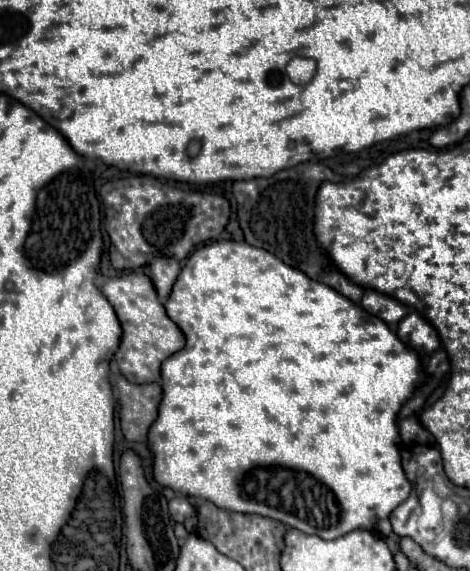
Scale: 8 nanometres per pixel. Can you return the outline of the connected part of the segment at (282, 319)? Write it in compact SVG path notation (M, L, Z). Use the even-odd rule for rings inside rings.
M214 241L196 249L178 275L172 295L166 301L166 311L170 319L184 331L186 347L162 363L164 407L160 407L160 415L152 425L150 439L150 447L154 451L154 479L160 485L172 487L174 491L190 497L208 499L216 507L228 511L256 513L282 521L288 527L316 535L320 539L338 539L356 529L374 531L378 521L388 519L388 515L404 499L408 499L412 483L408 481L402 467L402 439L396 419L414 391L426 383L428 375L424 373L420 353L404 345L388 323L368 315L360 305L340 295L336 289L322 285L302 271L286 265L270 251L238 241Z

